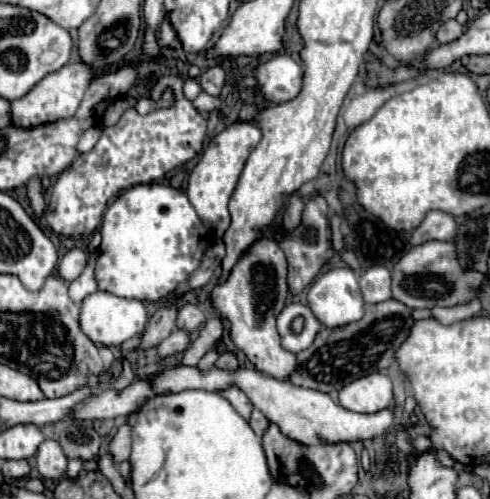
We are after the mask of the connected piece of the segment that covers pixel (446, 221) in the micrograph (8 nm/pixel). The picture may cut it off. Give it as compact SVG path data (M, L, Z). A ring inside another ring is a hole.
M429 211L423 223L413 231L411 245L421 245L431 239L439 241L453 241L457 237L457 223L455 217L445 211Z

